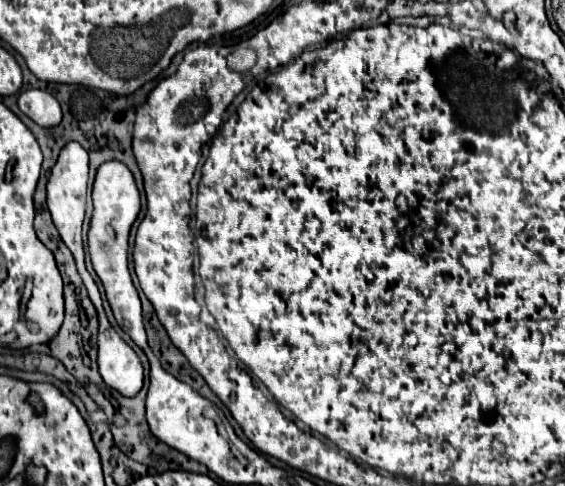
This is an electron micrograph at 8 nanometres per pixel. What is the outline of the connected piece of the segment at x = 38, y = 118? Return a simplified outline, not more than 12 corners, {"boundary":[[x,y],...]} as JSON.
{"boundary":[[43,90],[23,92],[19,110],[43,128],[61,122],[59,102]]}

